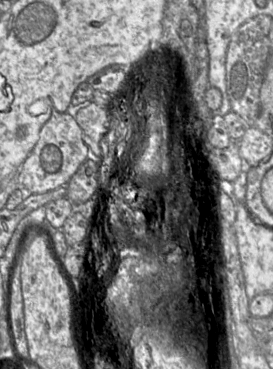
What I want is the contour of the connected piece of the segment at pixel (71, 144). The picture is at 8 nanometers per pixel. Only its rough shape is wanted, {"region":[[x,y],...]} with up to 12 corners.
{"region":[[53,110],[20,167],[20,187],[66,186],[87,159],[75,118]]}

